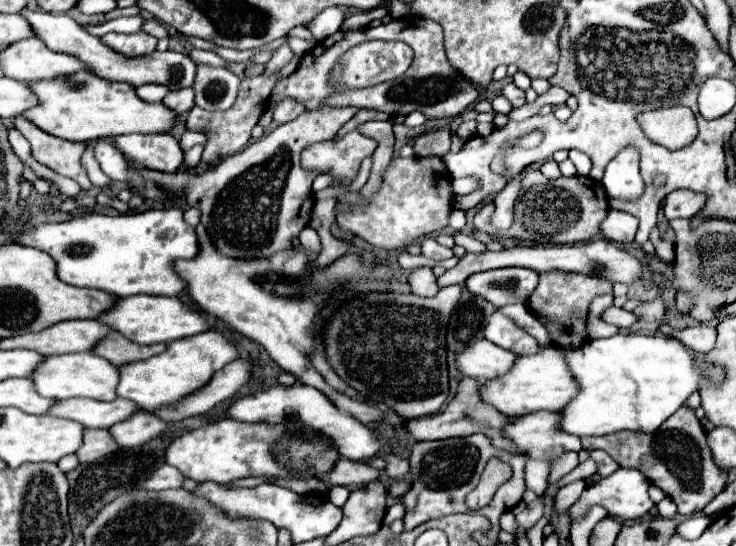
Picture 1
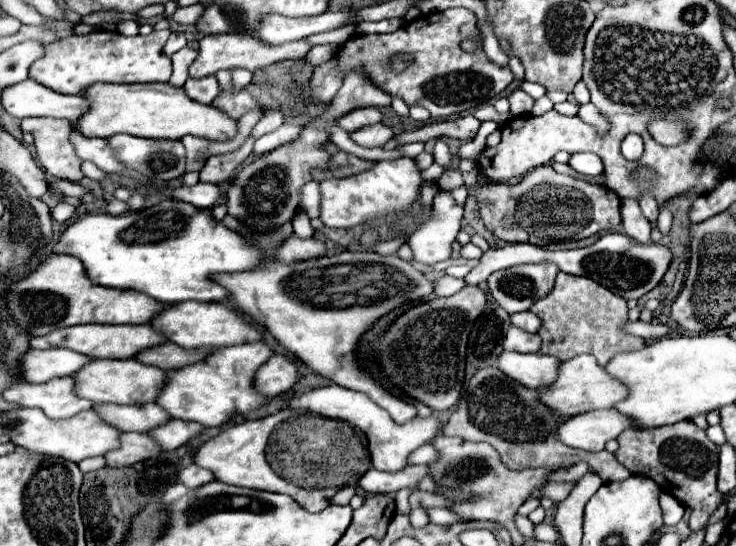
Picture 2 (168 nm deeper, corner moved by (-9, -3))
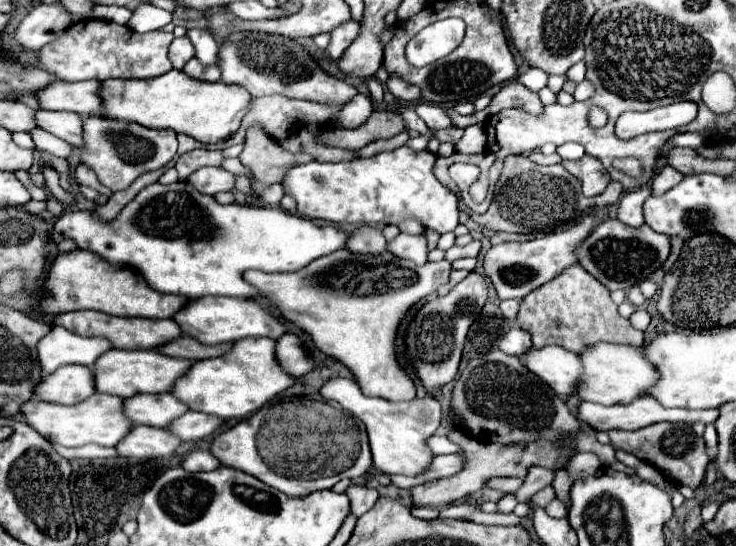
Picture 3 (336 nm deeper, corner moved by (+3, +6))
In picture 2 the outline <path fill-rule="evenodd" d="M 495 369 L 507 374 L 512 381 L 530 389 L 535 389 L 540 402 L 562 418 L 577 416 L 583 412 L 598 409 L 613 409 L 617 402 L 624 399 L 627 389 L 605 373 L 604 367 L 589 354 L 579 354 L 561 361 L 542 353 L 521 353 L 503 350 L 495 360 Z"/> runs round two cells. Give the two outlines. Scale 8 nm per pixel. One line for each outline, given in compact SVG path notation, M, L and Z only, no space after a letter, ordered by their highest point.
M503 350L495 360L494 367L501 370L501 373L507 374L512 381L537 390L555 380L560 361L542 353Z
M579 354L569 360L560 361L555 380L536 391L540 402L550 410L559 413L562 418L577 416L591 410L613 409L614 405L627 395L625 386L609 377L604 367L598 365L597 360L589 354Z

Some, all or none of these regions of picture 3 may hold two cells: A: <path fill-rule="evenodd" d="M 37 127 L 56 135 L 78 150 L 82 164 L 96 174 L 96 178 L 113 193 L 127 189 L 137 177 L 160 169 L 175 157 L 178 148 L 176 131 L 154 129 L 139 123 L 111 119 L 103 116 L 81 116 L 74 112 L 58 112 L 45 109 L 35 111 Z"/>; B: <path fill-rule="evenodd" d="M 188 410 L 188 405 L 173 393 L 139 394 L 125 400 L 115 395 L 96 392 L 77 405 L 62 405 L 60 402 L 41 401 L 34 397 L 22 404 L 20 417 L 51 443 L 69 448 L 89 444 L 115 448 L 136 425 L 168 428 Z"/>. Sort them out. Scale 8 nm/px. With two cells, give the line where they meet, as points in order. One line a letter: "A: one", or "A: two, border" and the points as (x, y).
A: two, border (84, 117), (82, 119), (82, 134), (78, 149)
B: two, border (125, 400), (125, 413), (134, 426)

